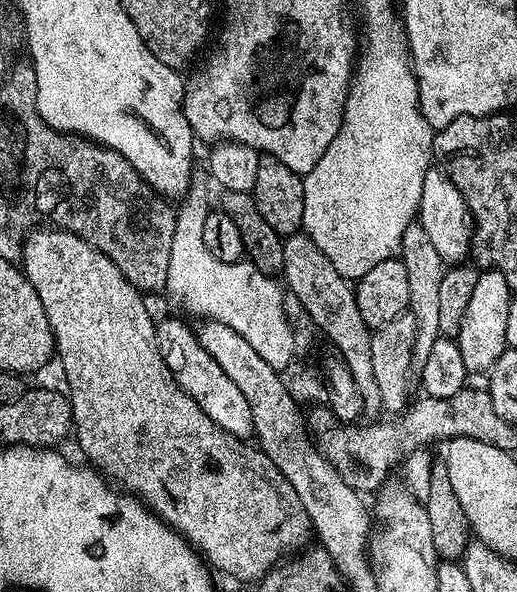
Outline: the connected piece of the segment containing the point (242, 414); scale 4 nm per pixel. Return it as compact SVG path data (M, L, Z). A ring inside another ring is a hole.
M169 317L166 321L158 320L157 346L161 348L163 359L171 371L171 375L179 383L179 387L183 387L183 391L187 391L187 395L191 395L191 399L195 399L195 403L199 403L199 407L203 407L203 411L212 421L219 427L223 427L223 431L236 437L249 439L254 436L251 407L247 407L247 399L244 398L243 391L239 391L239 387L235 387L235 383L223 371L223 367L219 367L219 363L215 363L213 356L201 346L197 334L192 328L188 329L177 317Z

